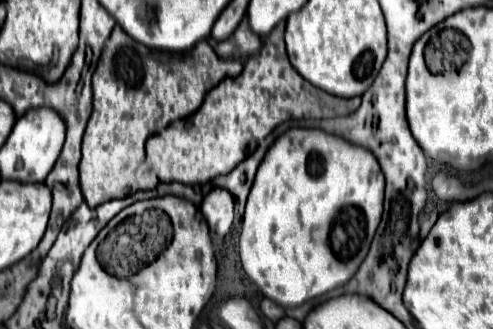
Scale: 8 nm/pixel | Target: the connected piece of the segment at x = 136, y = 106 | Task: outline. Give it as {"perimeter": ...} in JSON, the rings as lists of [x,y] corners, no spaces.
{"perimeter":[[[116,26],[102,50],[98,68],[92,78],[94,88],[94,112],[82,142],[80,162],[80,188],[90,208],[96,208],[108,200],[124,198],[134,190],[152,190],[158,184],[158,176],[148,168],[144,156],[144,142],[160,130],[162,106],[174,108],[180,118],[194,114],[204,100],[204,94],[212,90],[228,74],[238,76],[242,62],[234,58],[218,58],[206,40],[198,42],[190,52],[174,52],[174,58],[166,54],[164,64],[154,60],[152,50],[132,40],[120,26]]]}

